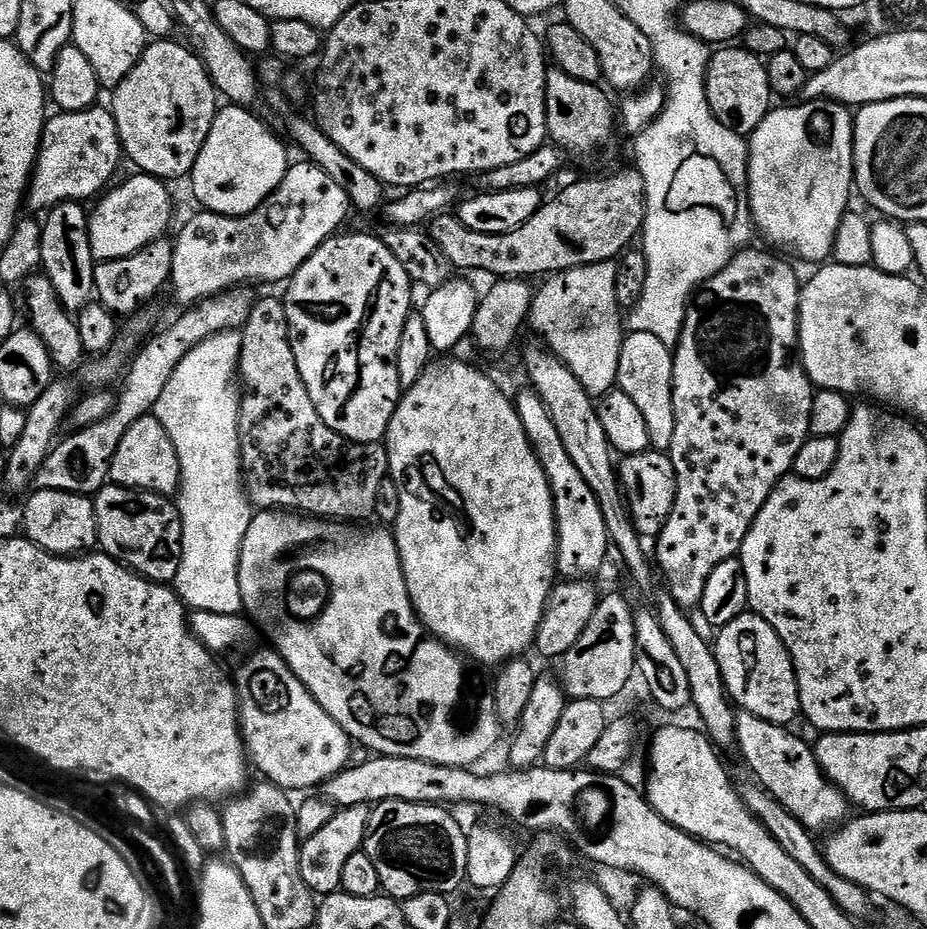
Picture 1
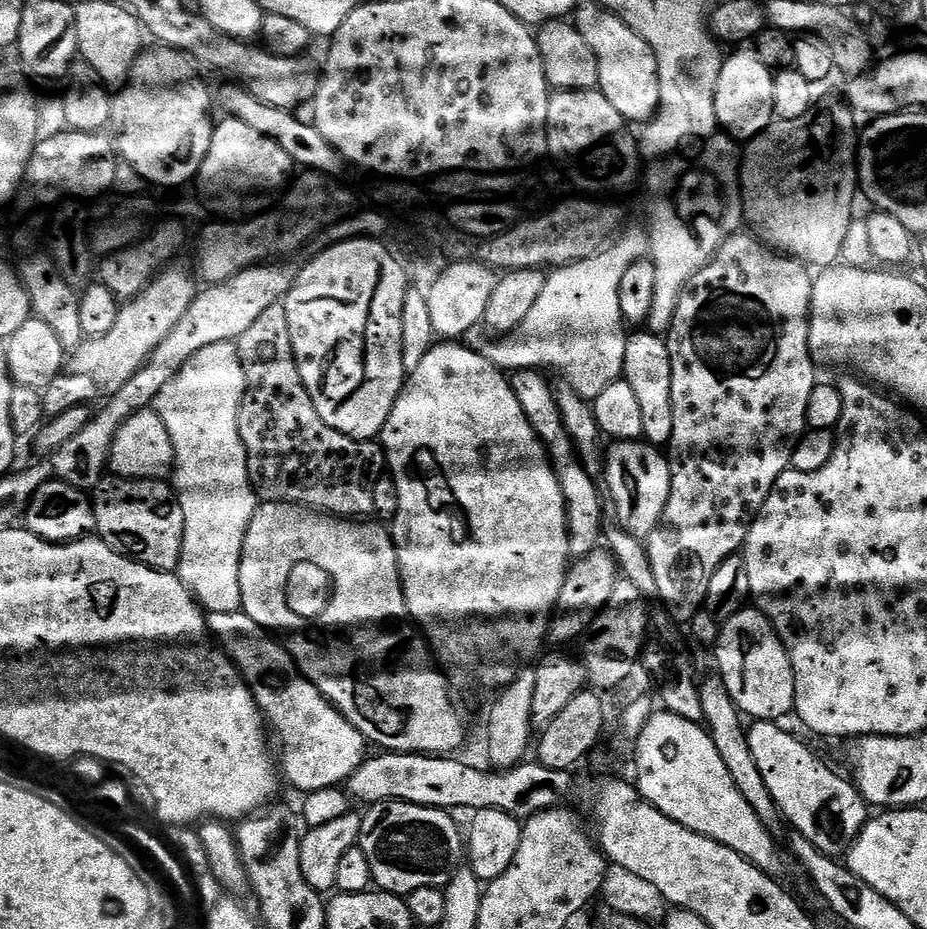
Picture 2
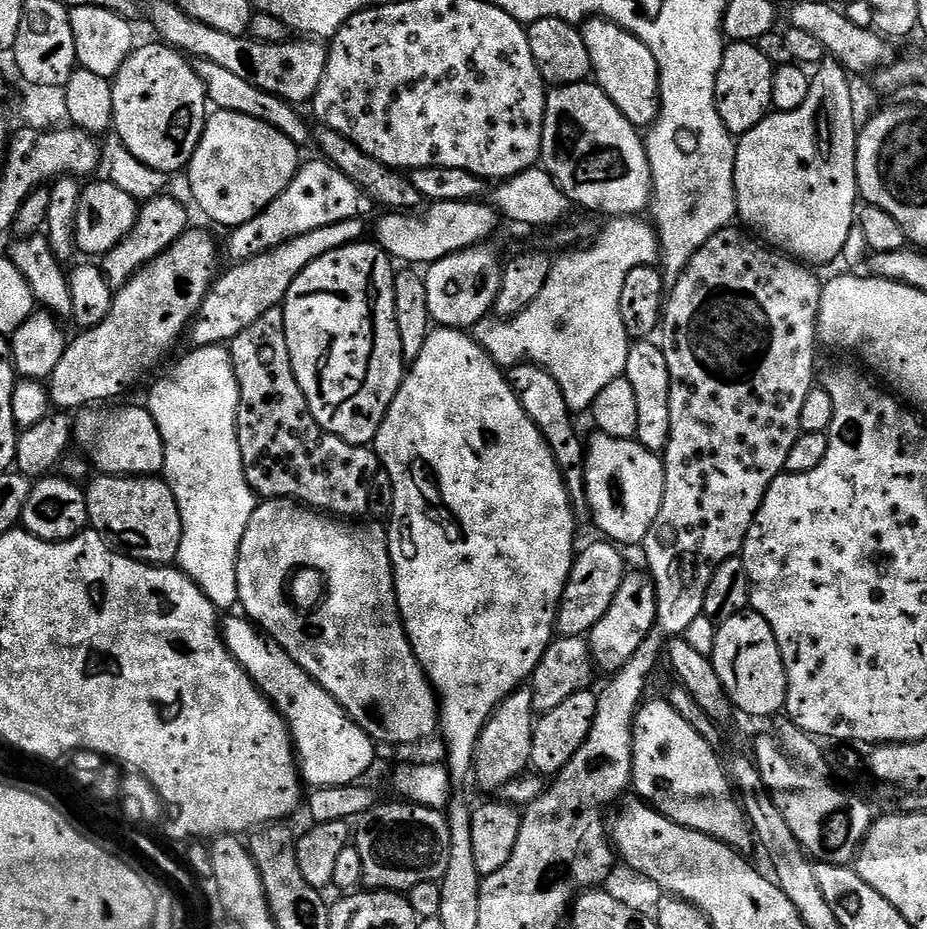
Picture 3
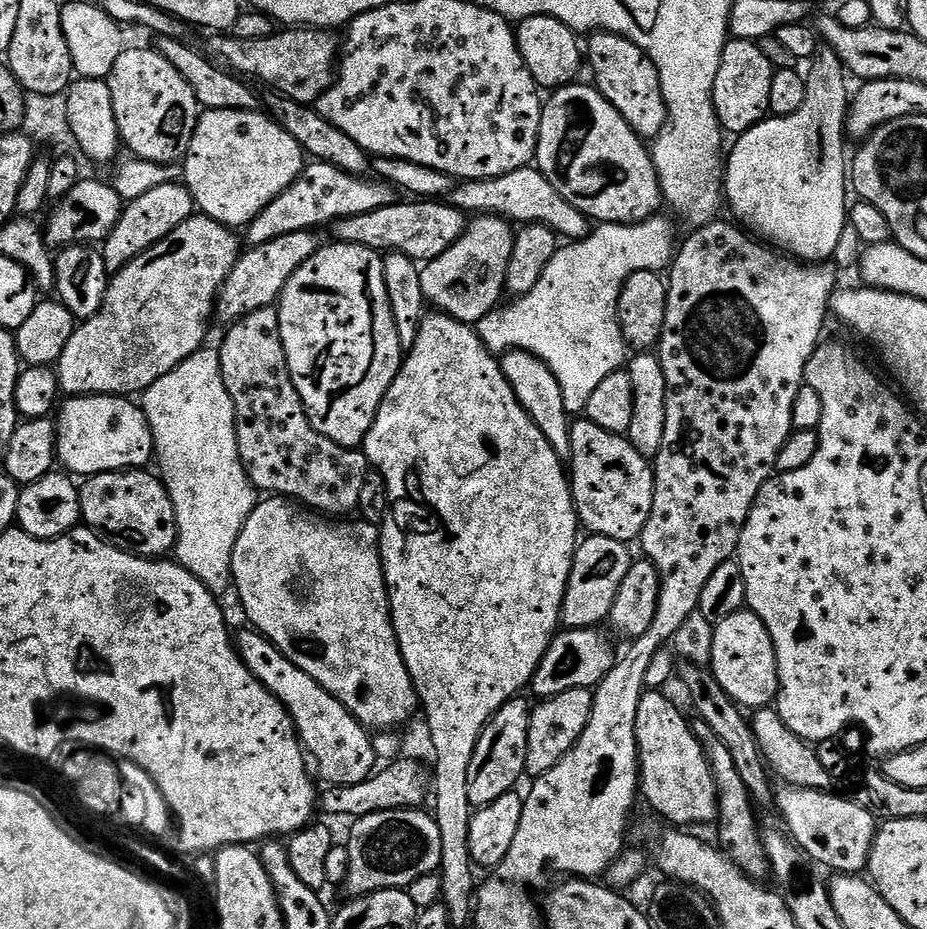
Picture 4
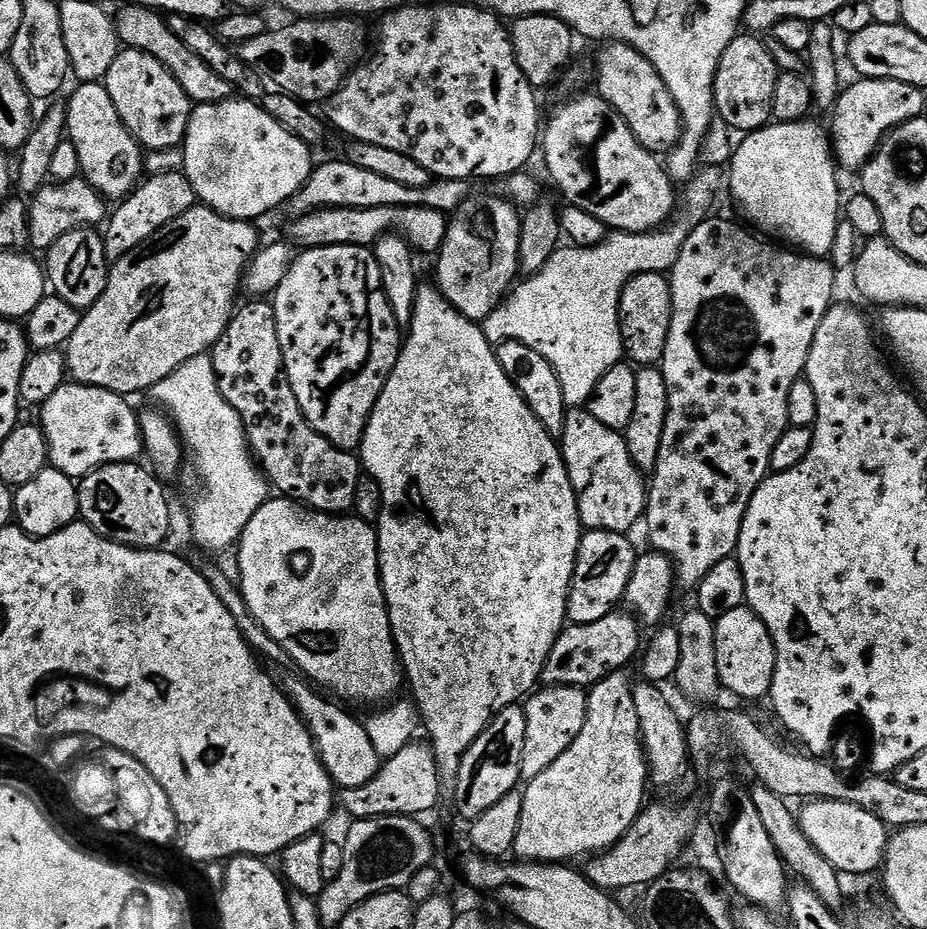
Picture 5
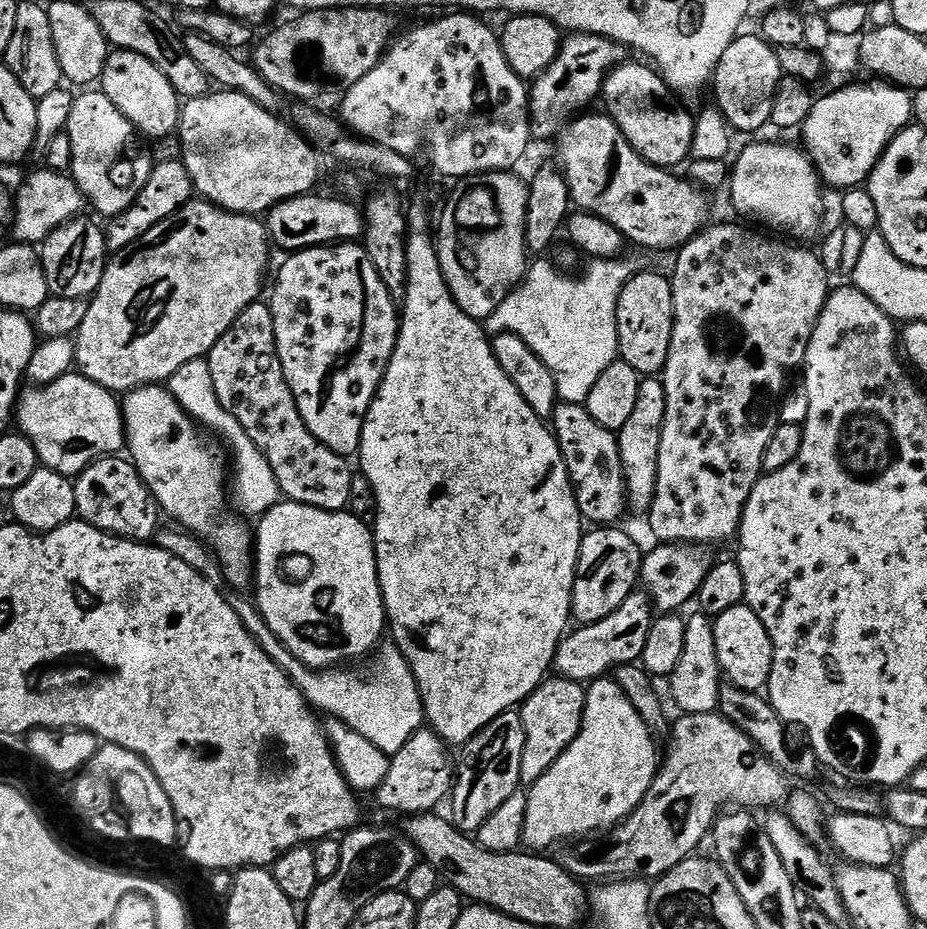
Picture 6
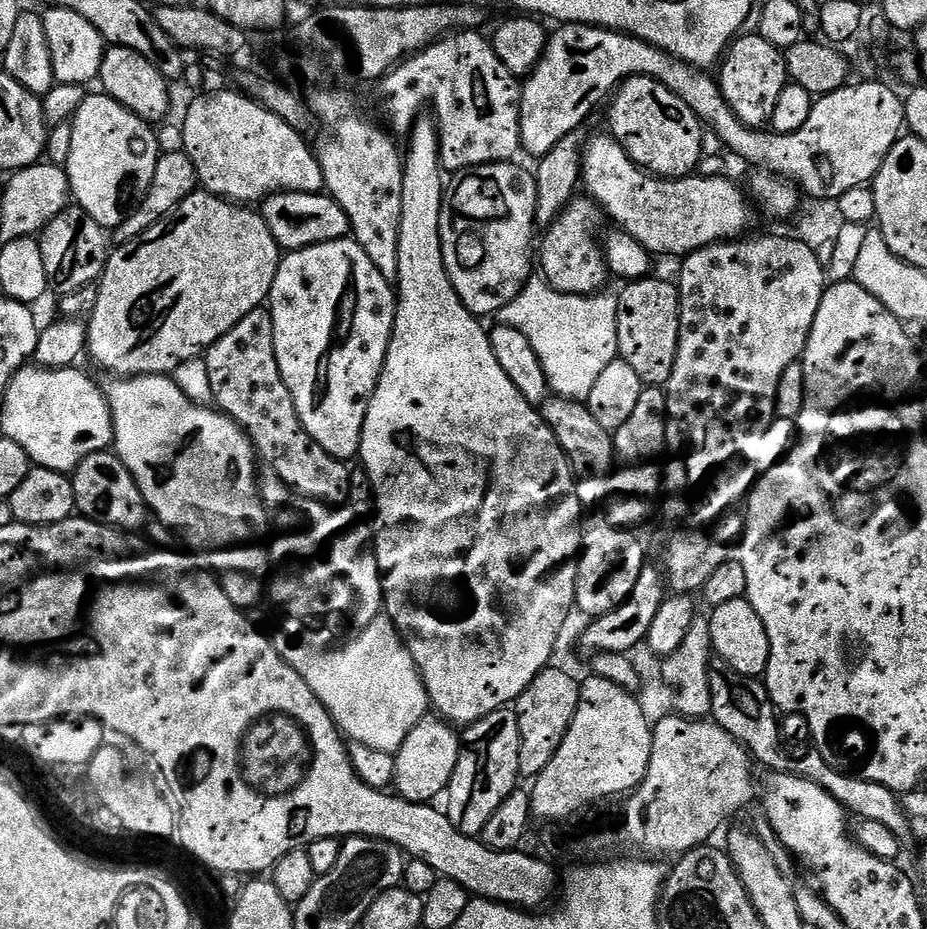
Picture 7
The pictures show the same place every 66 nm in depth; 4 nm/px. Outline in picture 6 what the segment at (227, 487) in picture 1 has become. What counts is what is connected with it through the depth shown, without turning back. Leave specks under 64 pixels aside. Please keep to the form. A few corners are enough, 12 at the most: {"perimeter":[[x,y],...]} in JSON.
{"perimeter":[[207,359],[168,393],[230,453],[230,500],[244,518],[281,503],[266,454],[218,402]]}

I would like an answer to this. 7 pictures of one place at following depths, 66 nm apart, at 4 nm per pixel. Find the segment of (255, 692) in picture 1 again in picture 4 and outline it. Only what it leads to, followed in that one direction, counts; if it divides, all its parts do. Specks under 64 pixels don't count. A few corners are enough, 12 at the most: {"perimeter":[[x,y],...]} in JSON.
{"perimeter":[[255,630],[236,651],[287,708],[329,785],[378,757],[347,706]]}

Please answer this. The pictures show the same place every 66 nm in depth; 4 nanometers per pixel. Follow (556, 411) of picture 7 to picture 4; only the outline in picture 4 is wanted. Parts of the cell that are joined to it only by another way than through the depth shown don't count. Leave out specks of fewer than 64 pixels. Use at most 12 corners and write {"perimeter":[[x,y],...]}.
{"perimeter":[[571,421],[579,523],[632,542],[656,473],[627,435]]}

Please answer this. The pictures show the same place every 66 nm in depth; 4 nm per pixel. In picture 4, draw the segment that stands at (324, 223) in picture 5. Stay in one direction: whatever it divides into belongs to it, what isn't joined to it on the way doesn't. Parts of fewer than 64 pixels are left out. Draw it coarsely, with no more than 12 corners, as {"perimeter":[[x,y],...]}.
{"perimeter":[[436,198],[338,220],[335,239],[437,260],[465,213]]}

